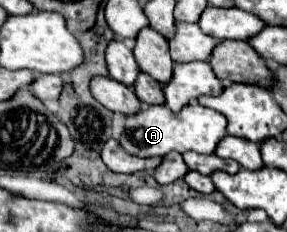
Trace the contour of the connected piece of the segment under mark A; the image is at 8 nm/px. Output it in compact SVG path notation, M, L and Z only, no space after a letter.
M198 103L186 105L180 113L172 113L166 109L166 105L150 105L144 107L140 113L128 117L128 129L126 135L120 137L120 145L136 155L136 157L164 157L170 151L186 153L196 151L204 155L212 155L216 151L216 145L228 135L226 133L226 117L220 115L214 109L202 107Z

